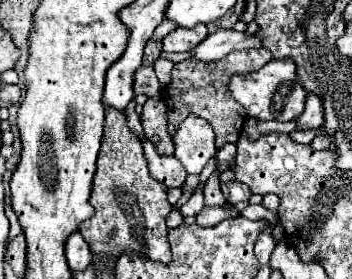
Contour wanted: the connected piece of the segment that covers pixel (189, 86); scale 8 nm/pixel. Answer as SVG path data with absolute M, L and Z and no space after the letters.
M259 48L259 50L237 50L237 52L229 52L229 56L221 58L221 60L213 60L213 62L201 62L201 60L183 60L177 62L173 66L173 76L169 86L163 88L161 98L165 98L165 106L167 106L167 128L169 128L169 136L173 138L173 132L177 130L177 124L181 124L181 120L185 120L185 116L199 116L205 118L217 138L217 148L223 148L223 144L233 142L237 144L245 120L247 120L247 112L245 108L241 108L241 104L237 104L237 100L233 100L231 92L229 92L229 80L231 76L239 74L239 76L247 76L253 74L255 70L263 68L269 60L271 60L271 52L267 48Z

